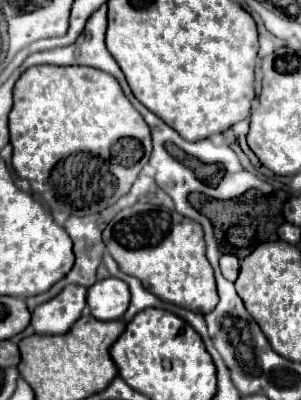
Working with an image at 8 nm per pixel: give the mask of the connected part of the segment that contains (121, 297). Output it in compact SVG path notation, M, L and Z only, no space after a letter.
M115 277L97 281L87 293L87 305L91 307L91 315L101 321L121 319L129 307L129 301L129 285Z

